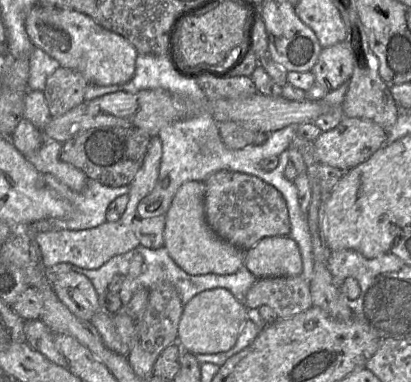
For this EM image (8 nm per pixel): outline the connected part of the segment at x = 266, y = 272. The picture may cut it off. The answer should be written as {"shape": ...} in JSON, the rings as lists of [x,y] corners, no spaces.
{"shape":[[[289,236],[261,239],[245,251],[244,265],[257,279],[298,276],[303,267],[298,244]]]}

